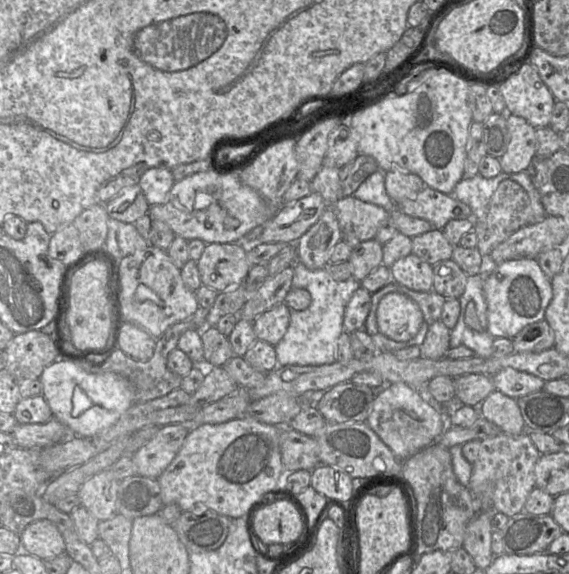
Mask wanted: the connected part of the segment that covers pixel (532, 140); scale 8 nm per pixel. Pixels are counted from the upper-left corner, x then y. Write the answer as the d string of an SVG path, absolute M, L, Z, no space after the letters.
M507 112L506 123L509 133L509 144L504 155L499 158L501 169L509 174L526 171L536 156L536 128L530 125L524 118L507 114Z

